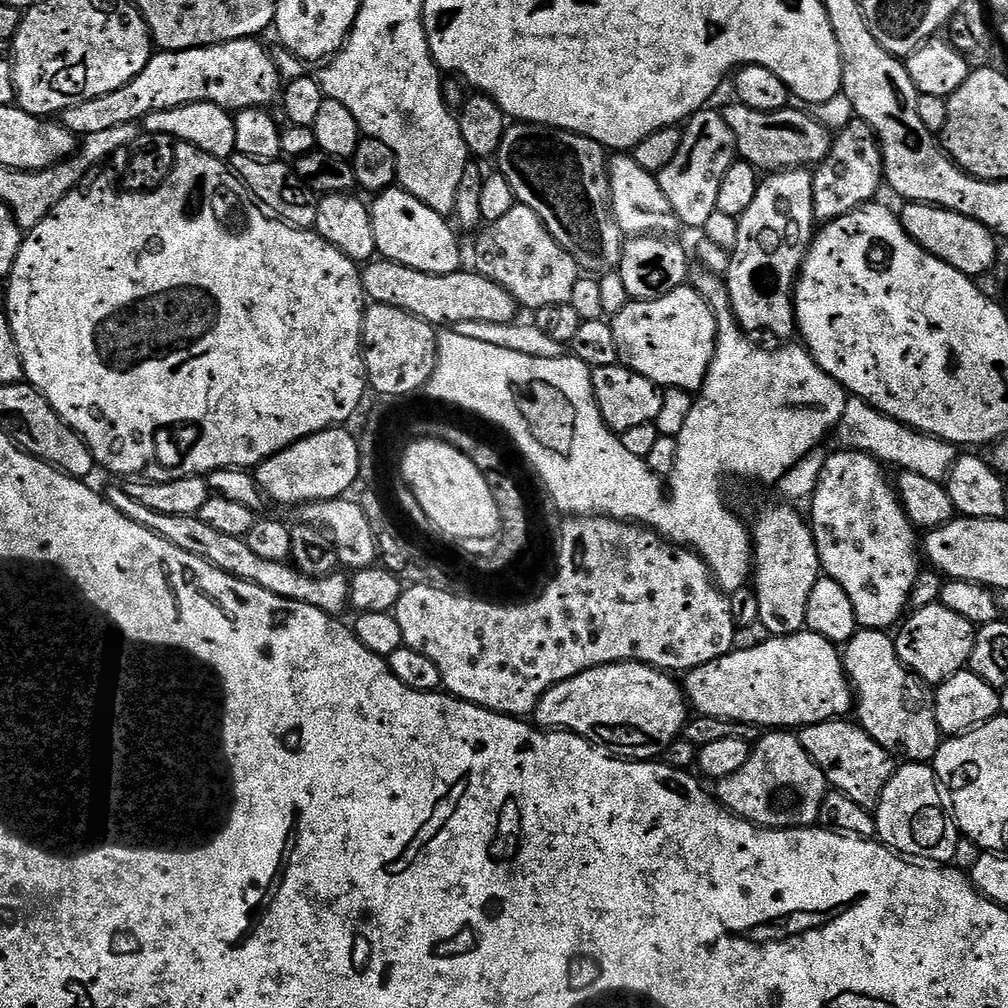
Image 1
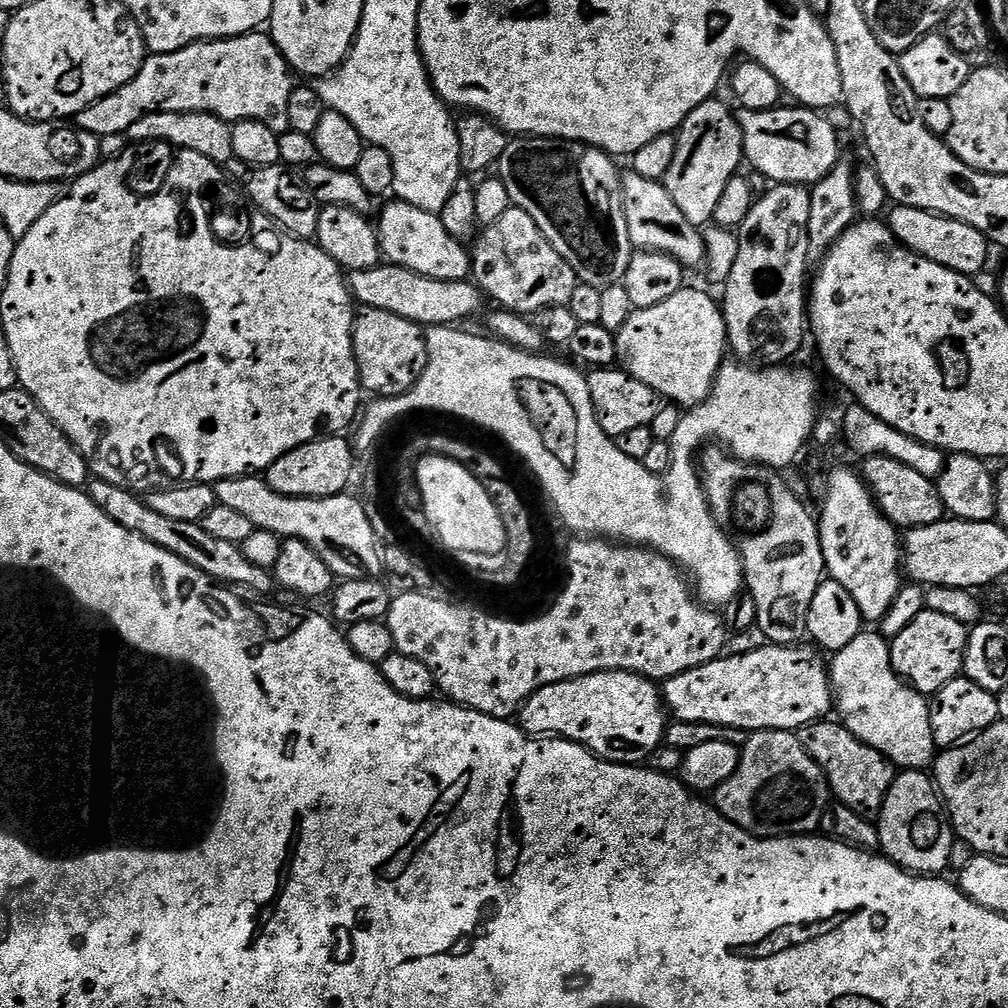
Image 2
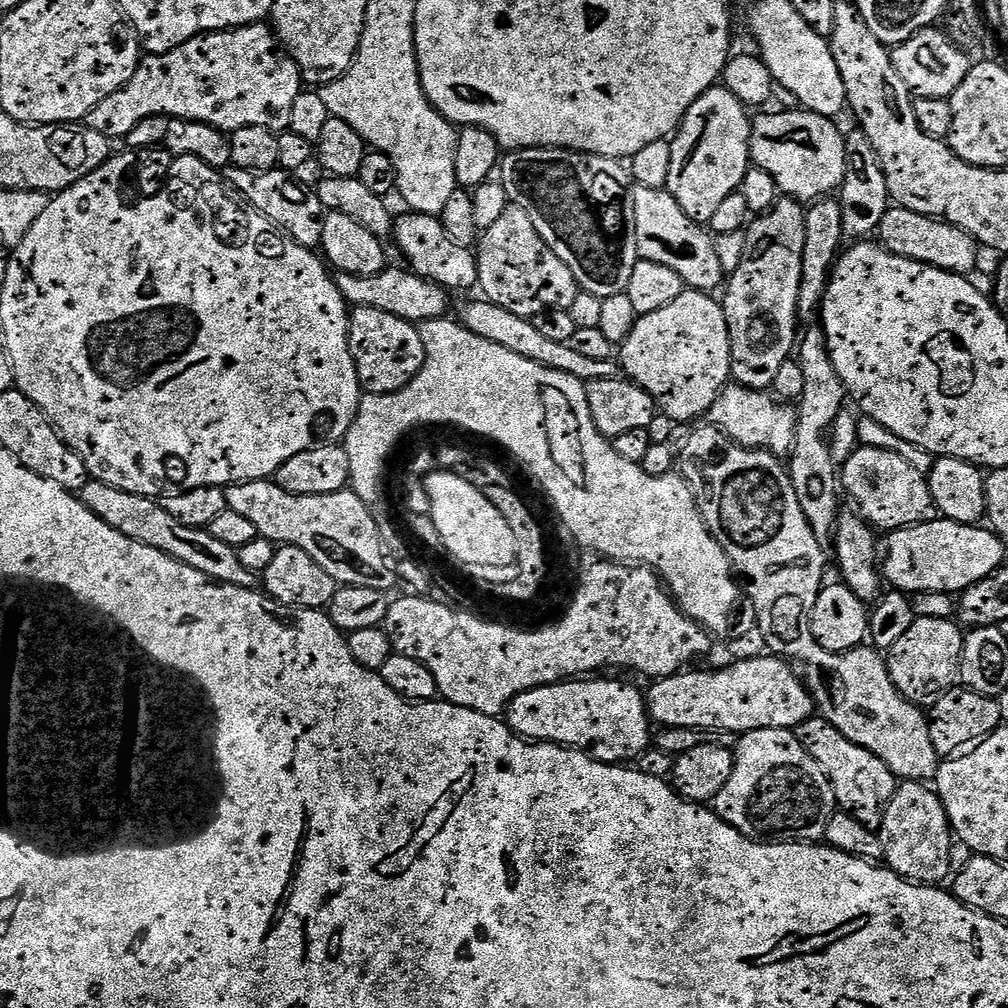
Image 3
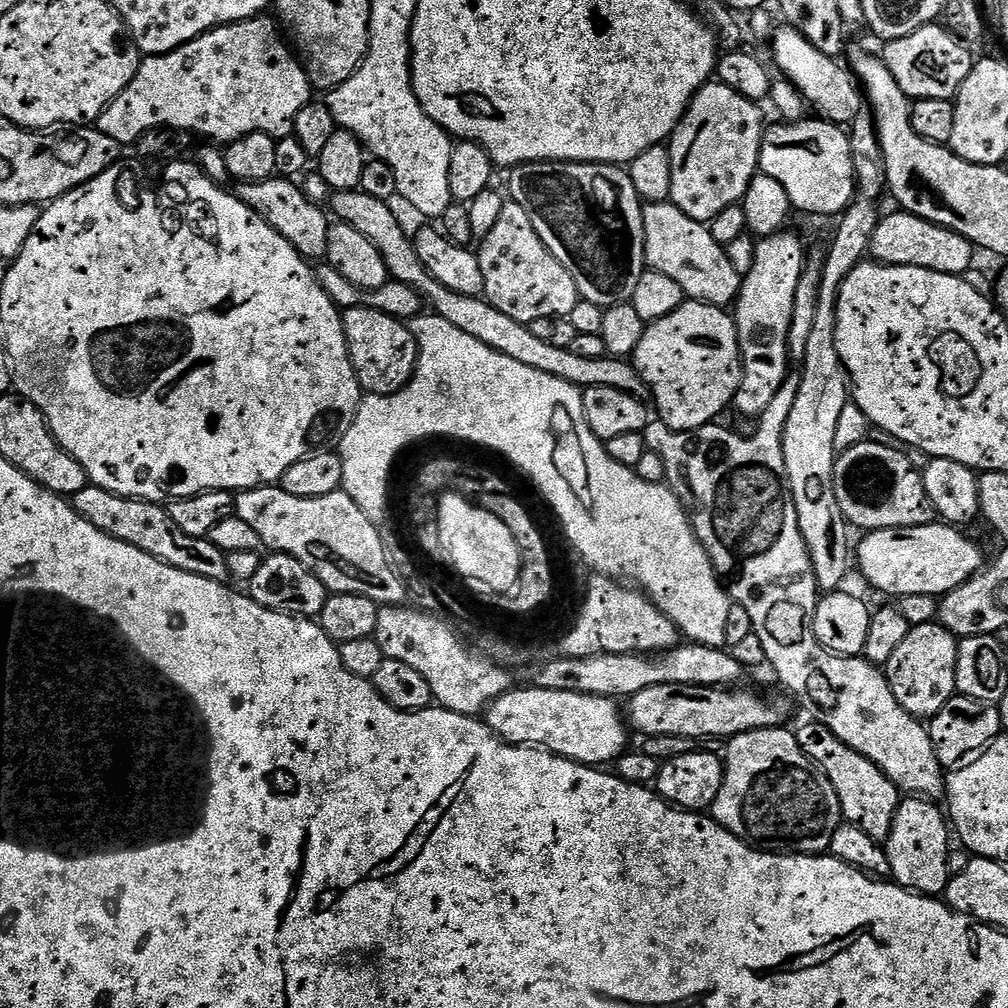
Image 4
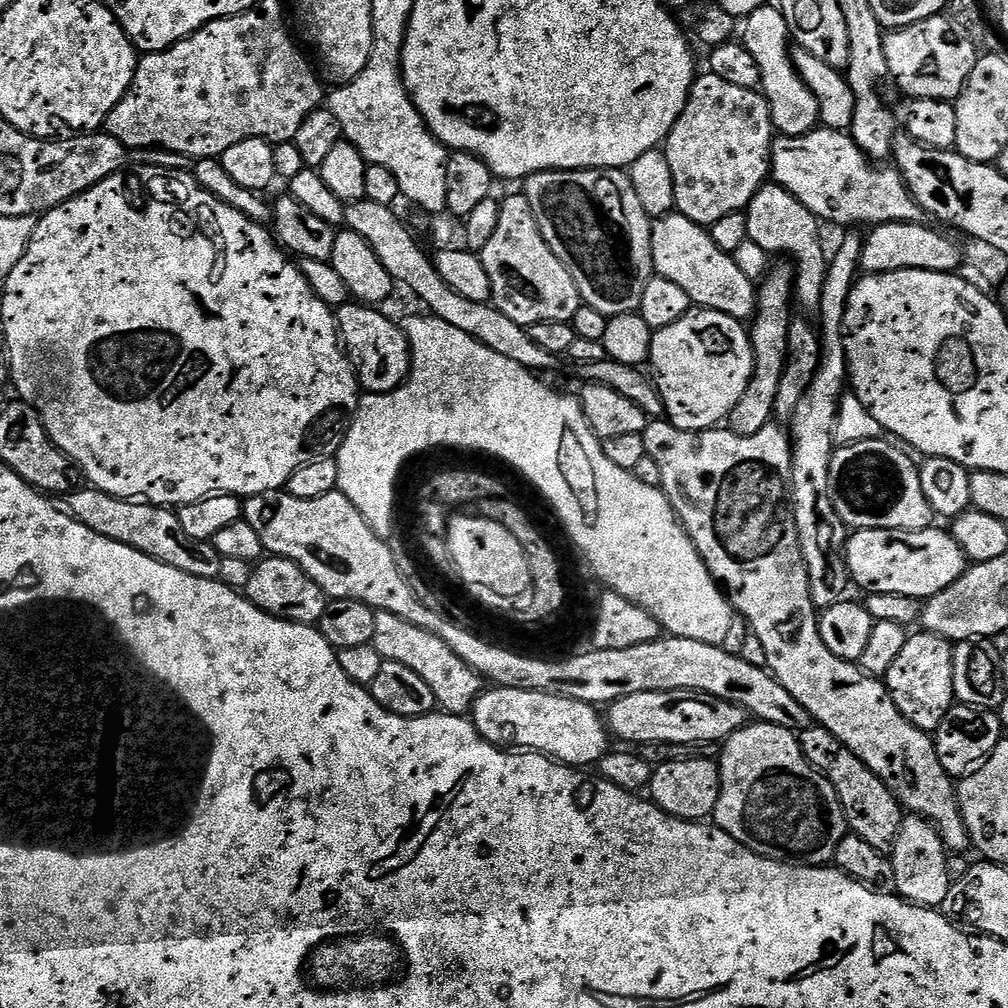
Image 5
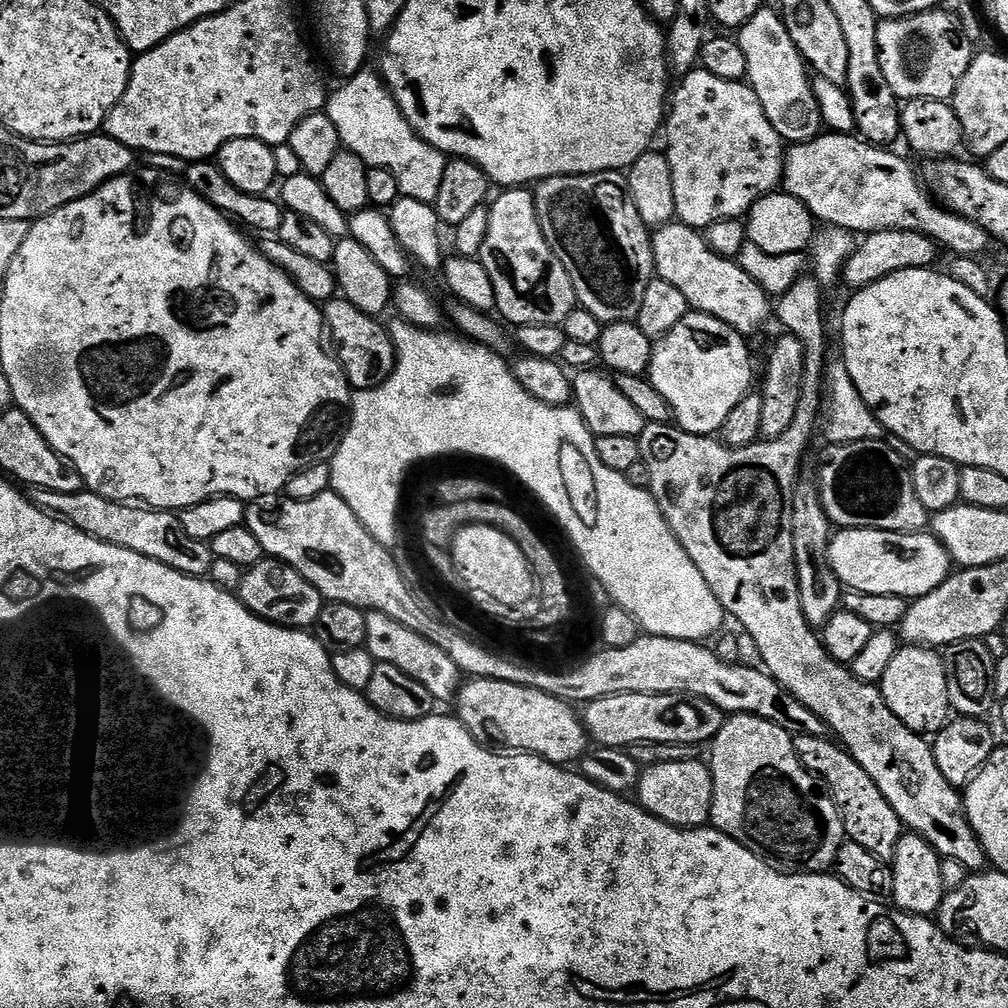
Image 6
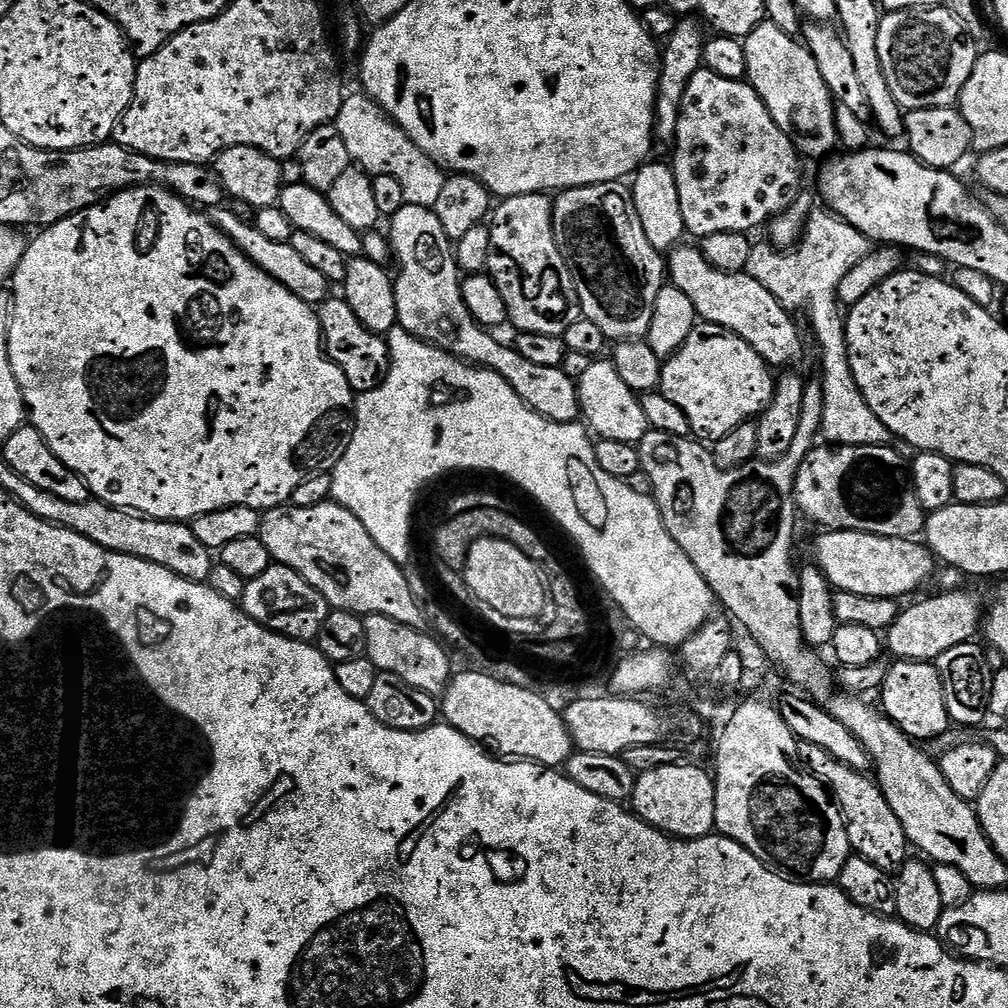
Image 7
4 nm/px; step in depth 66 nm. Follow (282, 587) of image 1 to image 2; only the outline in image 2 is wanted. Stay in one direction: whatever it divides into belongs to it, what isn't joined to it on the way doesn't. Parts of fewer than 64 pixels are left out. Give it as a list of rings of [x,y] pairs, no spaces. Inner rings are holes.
[[[99,478],[93,479],[87,485],[86,491],[99,508],[106,510],[106,514],[110,514],[114,522],[118,522],[118,526],[126,526],[126,530],[154,542],[154,546],[162,546],[162,550],[190,562],[213,580],[225,586],[239,586],[257,594],[268,594],[274,588],[274,576],[269,569],[259,568],[254,562],[248,562],[239,544],[222,542],[221,539],[206,534],[200,523],[177,522],[174,518],[157,514],[155,510],[150,510],[150,506],[137,493]]]

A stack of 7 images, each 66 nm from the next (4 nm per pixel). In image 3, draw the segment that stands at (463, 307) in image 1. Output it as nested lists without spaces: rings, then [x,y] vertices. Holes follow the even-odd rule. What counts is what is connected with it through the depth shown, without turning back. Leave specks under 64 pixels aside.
[[[388,266],[385,267],[384,271],[373,276],[336,272],[334,279],[342,298],[352,308],[386,310],[386,314],[394,314],[394,318],[408,320],[417,326],[423,324],[426,320],[438,320],[449,315],[449,289],[441,288],[432,280],[416,275],[415,272],[404,266],[401,266],[401,268]]]

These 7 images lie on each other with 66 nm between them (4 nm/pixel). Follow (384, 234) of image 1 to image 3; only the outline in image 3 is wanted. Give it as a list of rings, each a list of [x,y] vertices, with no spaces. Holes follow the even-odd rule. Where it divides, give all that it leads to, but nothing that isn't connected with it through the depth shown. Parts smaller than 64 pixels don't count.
[[[409,211],[395,221],[394,241],[405,256],[407,267],[418,276],[440,285],[441,288],[473,288],[479,285],[476,254],[471,247],[463,248],[450,233],[444,229],[443,219],[435,216],[424,216],[420,212]]]

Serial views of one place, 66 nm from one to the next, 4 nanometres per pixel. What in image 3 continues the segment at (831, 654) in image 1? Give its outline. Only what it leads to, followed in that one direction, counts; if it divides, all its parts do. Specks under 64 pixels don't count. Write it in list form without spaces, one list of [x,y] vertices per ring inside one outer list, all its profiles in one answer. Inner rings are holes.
[[[765,654],[729,665],[717,672],[681,670],[675,676],[657,679],[653,683],[656,685],[646,692],[649,717],[660,728],[699,728],[706,732],[737,734],[763,728],[794,730],[802,722],[813,719],[812,694],[789,661]]]

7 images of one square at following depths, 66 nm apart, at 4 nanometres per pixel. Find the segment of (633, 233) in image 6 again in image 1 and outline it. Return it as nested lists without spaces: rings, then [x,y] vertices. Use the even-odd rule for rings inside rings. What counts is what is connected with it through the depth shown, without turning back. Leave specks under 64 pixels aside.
[[[513,123],[504,131],[494,157],[519,203],[530,206],[550,234],[576,259],[585,273],[617,271],[624,249],[624,231],[612,213],[606,149],[598,142],[561,128]]]

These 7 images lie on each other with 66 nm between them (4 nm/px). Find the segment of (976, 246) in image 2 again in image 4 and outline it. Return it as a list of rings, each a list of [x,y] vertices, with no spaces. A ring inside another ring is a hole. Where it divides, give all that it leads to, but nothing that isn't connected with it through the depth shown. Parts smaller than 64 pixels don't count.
[[[895,210],[881,215],[878,230],[874,230],[874,238],[870,249],[871,259],[881,264],[894,266],[918,266],[926,270],[934,270],[942,274],[963,277],[964,271],[972,264],[974,246],[962,234],[952,228],[943,228],[929,220],[918,218],[903,210]]]

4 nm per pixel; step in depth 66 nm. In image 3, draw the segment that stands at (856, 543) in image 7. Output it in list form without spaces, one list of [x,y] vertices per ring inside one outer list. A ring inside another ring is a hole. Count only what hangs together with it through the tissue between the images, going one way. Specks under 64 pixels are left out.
[[[937,518],[926,522],[925,524],[912,524],[908,528],[898,528],[887,533],[888,536],[888,552],[886,548],[886,555],[882,560],[882,576],[885,581],[888,580],[893,589],[909,594],[919,594],[921,592],[947,592],[949,594],[963,594],[967,588],[974,586],[978,582],[982,582],[986,577],[992,576],[1000,569],[1001,564],[1005,563],[1006,556],[1004,556],[1004,548],[1006,548],[1005,541],[1001,540],[991,528],[987,526],[977,526],[975,524],[959,524],[953,520],[946,520]]]

